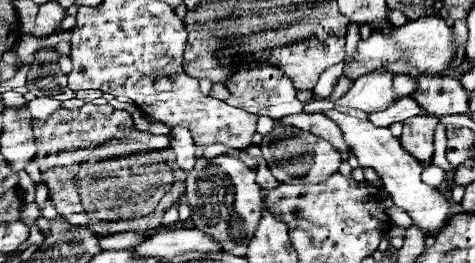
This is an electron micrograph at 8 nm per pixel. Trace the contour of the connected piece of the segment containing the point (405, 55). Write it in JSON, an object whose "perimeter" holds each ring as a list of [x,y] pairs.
{"perimeter":[[[438,16],[418,18],[414,22],[406,22],[404,26],[396,28],[392,38],[384,38],[384,34],[372,32],[368,40],[360,40],[356,46],[356,56],[344,62],[344,76],[356,80],[364,74],[374,70],[390,70],[394,74],[418,76],[424,72],[442,74],[448,70],[454,54],[454,32],[452,28]]]}

